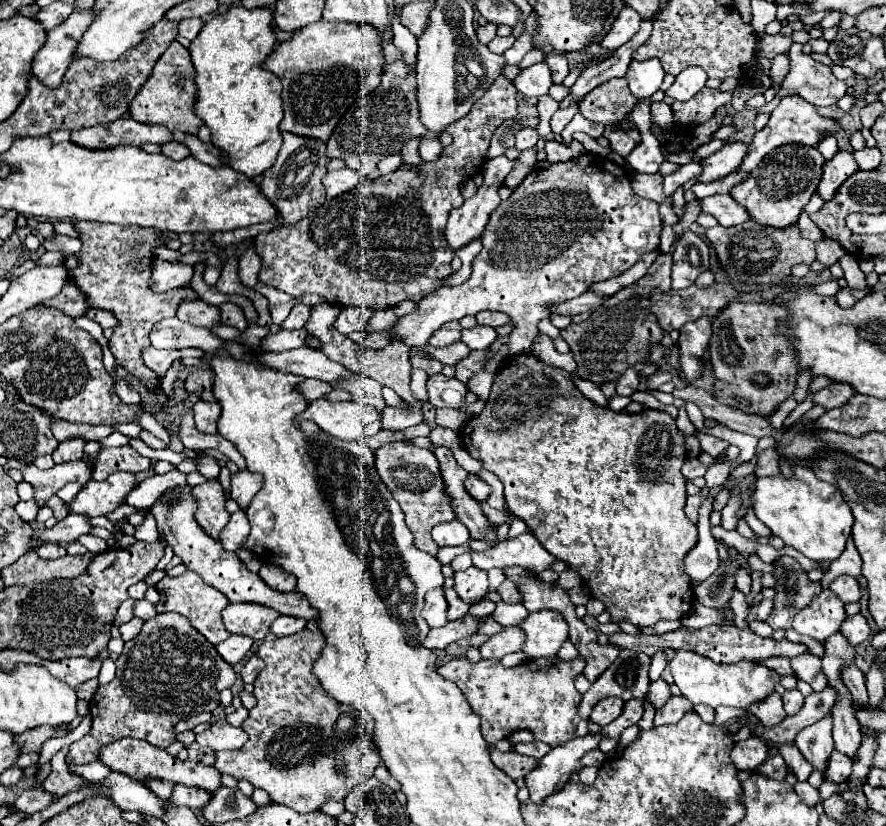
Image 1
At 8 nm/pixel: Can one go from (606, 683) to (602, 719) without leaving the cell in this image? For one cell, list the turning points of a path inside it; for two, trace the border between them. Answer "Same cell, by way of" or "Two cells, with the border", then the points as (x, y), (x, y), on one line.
Two cells, with the border (589, 720), (592, 709), (598, 701), (602, 701), (606, 697), (616, 696), (624, 699), (625, 702)

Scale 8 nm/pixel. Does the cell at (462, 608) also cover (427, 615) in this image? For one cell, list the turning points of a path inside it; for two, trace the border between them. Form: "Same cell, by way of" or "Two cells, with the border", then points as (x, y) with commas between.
Two cells, with the border (443, 589), (446, 601), (448, 602), (447, 618), (449, 620)

